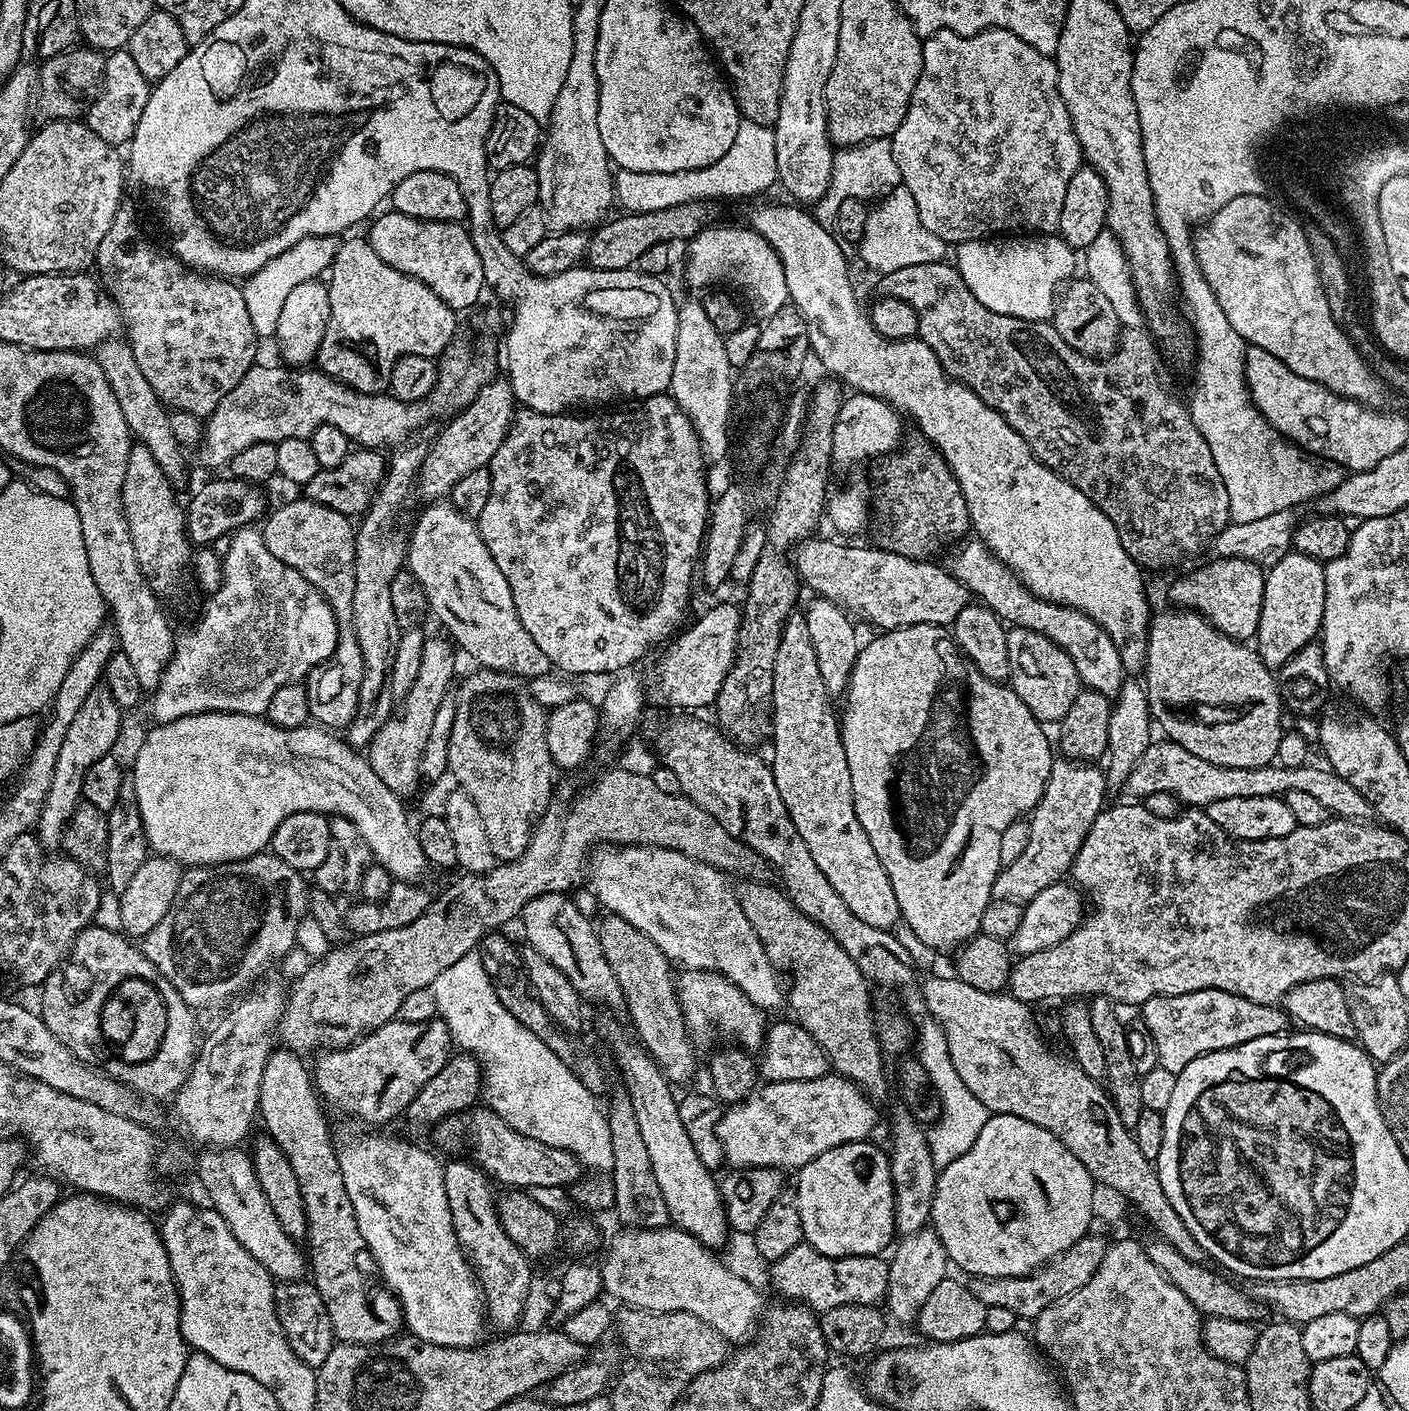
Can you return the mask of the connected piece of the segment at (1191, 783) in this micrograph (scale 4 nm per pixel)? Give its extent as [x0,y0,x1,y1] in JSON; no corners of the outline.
[1123,738,1373,820]

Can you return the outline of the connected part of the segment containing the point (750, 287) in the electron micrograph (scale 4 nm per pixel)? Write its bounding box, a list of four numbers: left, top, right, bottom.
[684,224,789,318]

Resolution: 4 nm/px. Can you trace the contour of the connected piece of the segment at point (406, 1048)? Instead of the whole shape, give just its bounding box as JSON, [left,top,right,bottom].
[314,1018,453,1126]

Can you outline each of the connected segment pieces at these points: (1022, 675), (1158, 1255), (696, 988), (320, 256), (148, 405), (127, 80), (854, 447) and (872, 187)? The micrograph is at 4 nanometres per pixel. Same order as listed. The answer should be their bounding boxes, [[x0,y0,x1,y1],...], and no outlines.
[[1006,628,1082,725],[1146,1238,1266,1322],[676,971,765,1050],[243,236,338,337],[96,338,186,486],[86,51,150,145],[831,393,903,468],[814,139,900,229]]

